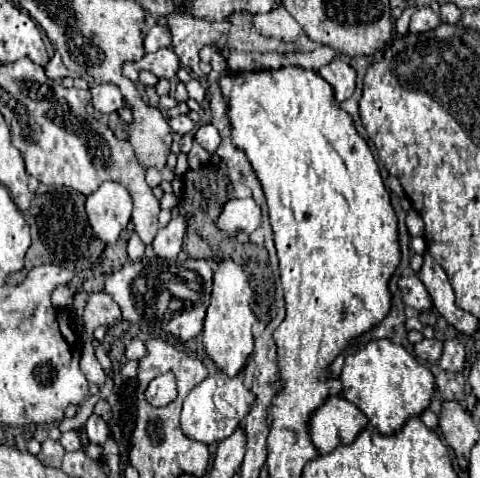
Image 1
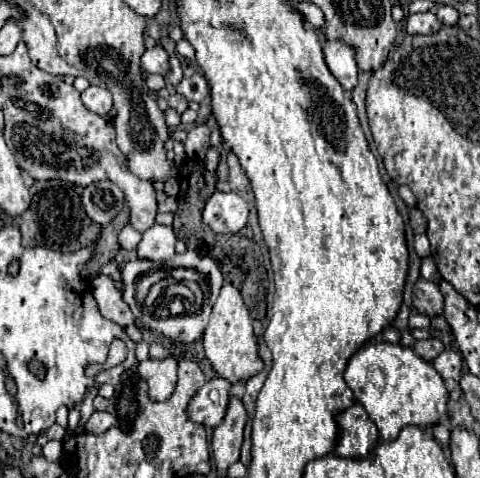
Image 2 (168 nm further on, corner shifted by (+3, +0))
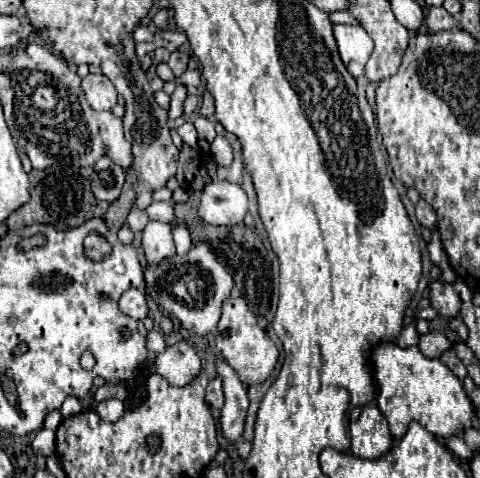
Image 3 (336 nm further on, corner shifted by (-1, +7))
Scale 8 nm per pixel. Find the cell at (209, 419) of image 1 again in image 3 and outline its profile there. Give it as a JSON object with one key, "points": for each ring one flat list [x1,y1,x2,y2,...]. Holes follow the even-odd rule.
{"points":[[220,377,210,379,210,383,206,387,206,403,210,407,222,409,222,405,224,405,224,393,222,393,222,379]]}

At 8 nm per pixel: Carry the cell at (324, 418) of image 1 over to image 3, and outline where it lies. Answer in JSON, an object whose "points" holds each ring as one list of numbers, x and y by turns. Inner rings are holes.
{"points":[[370,403,352,411,350,417,352,453,362,459,380,459,392,447,392,435,380,409]]}

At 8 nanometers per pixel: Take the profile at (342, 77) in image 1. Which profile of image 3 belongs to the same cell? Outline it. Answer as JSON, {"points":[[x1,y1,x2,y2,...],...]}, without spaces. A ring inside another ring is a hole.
{"points":[[334,25,340,57,354,79,364,75,364,65,372,53,372,39,362,25]]}

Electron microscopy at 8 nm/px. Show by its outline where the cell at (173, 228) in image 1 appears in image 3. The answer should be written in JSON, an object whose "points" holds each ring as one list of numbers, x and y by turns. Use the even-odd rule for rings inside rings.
{"points":[[150,221,142,233,142,249,148,265,152,267,160,265,166,257,172,257,176,253,172,241,172,225]]}

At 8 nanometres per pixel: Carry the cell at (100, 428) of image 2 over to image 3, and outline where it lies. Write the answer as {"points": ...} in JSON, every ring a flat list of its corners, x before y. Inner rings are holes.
{"points":[[106,399,98,403,96,411,104,421,118,421,124,413,124,403,120,399]]}

